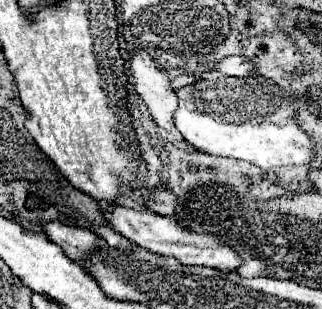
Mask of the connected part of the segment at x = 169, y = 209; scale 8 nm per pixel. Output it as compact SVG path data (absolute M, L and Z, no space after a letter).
M157 190L147 202L143 202L149 210L161 214L161 216L175 216L177 212L177 196L167 190Z

